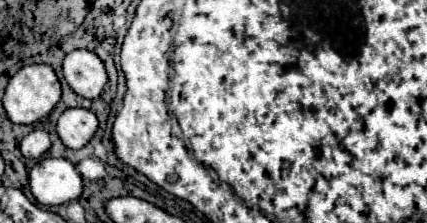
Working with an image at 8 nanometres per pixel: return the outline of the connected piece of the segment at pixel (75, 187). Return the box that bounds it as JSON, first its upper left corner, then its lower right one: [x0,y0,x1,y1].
[29,157,83,207]

